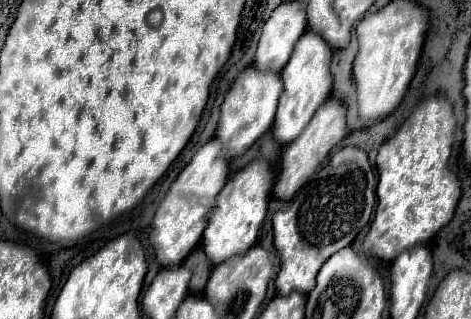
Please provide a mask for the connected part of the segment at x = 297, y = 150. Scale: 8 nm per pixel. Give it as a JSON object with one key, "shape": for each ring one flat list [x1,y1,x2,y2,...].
{"shape":[[329,98,317,112,315,116,311,118,309,126,301,132,299,138,295,138,291,144,287,144,285,148,285,154,283,154,283,160,281,160,281,174,275,182,275,190,273,194,281,200,291,200,293,194,309,180,309,176,321,166,321,162,329,156,331,148,337,146,347,134,349,134,349,128,347,128,347,122,345,122,345,116,347,116,347,108,341,100,337,98]]}

